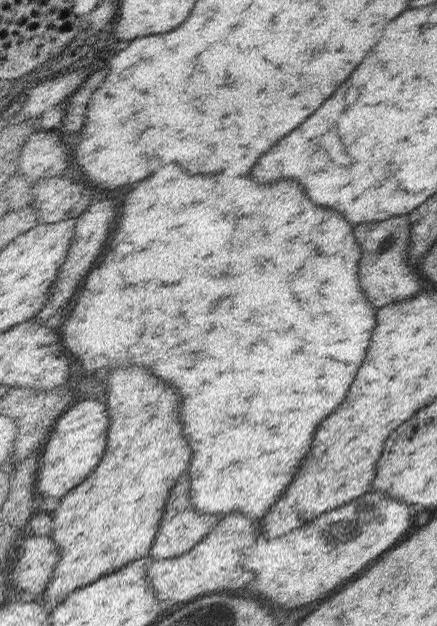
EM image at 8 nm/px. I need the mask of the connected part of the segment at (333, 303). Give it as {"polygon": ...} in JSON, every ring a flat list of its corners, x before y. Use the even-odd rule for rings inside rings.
{"polygon":[[170,164,166,168,160,168,152,178,144,180,128,196,116,236,110,242,110,248,106,248,104,260,100,260,102,274,100,268,94,268,94,272,90,274,86,290,80,294,80,302,74,308,74,314,68,316,70,320,60,328,61,337,72,357,78,356,82,360,84,372,88,374,96,374,104,368,118,370,118,368,128,368,130,364,138,364,154,368,154,372,162,380,178,386,184,400,182,422,186,424,188,430,186,434,190,436,190,444,194,444,194,468,190,468,190,478,194,480,192,492,194,505,204,514,225,516,232,512,243,512,250,518,264,519,270,510,278,506,280,500,284,500,285,492,292,487,294,479,297,478,296,470,300,470,298,462,302,462,312,450,318,426,330,414,334,414,348,398,348,392,368,356,372,330,376,326,376,310,370,306,368,296,362,288,360,260,362,260,362,246,358,244,356,230,350,224,350,220,346,220,346,216,338,210,326,210,324,206,314,204,300,182,288,180,262,186,258,180,252,178,252,172,248,176,234,174,232,170,222,174,200,172,196,176,190,176,190,172,184,170,180,164],[182,198,186,198,186,208,178,210,178,202,180,204,184,202],[248,236,252,236,252,242,246,242],[240,244,244,252,238,252]]}

